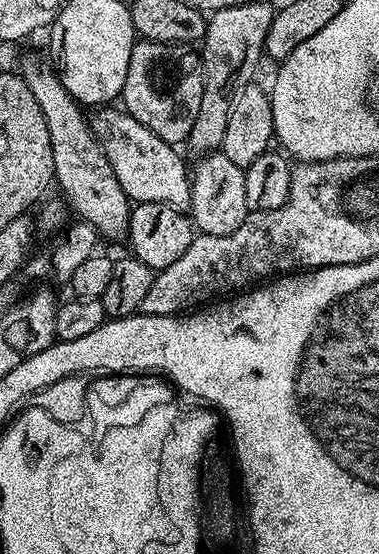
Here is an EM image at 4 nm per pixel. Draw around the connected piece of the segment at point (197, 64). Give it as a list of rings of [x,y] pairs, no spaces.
[[[151,39],[135,42],[132,49],[132,61],[128,61],[128,77],[120,99],[124,109],[140,125],[148,125],[156,137],[175,145],[182,145],[189,140],[192,125],[196,125],[196,112],[200,109],[200,97],[204,97],[204,73],[202,57],[197,50],[180,43],[157,43]]]

